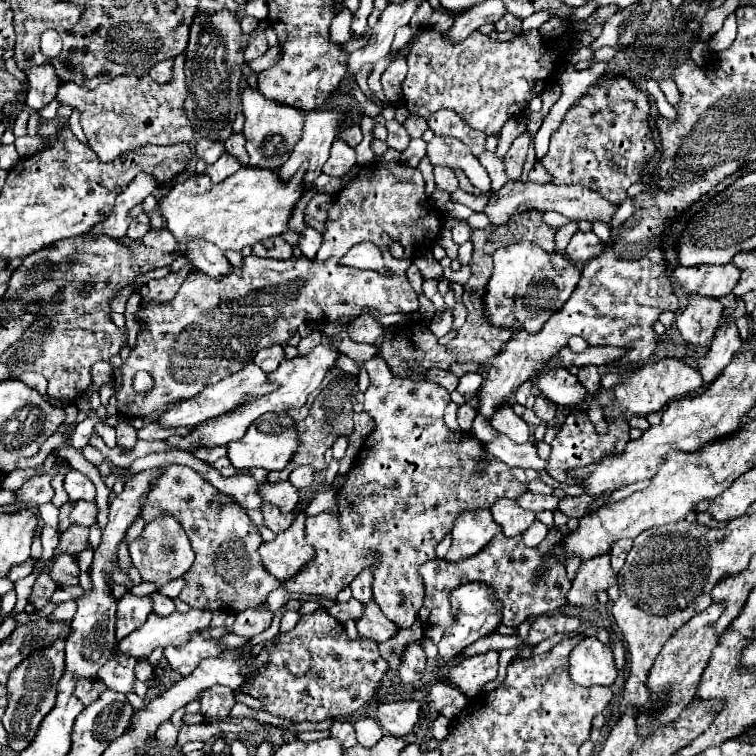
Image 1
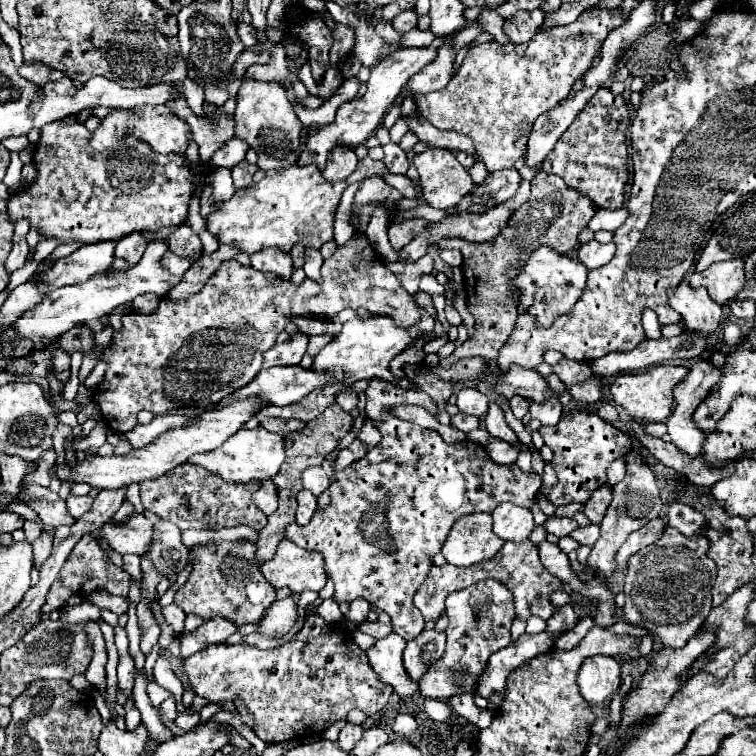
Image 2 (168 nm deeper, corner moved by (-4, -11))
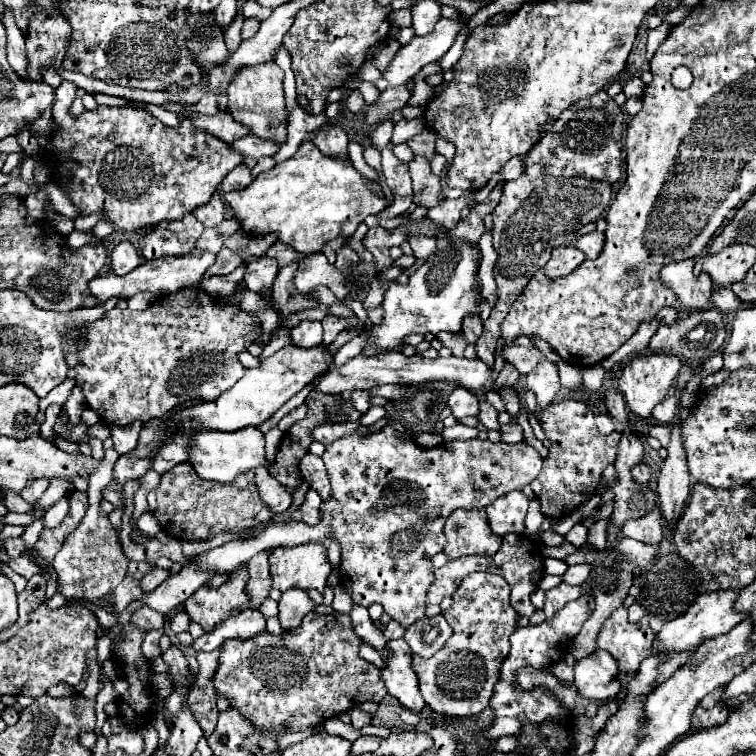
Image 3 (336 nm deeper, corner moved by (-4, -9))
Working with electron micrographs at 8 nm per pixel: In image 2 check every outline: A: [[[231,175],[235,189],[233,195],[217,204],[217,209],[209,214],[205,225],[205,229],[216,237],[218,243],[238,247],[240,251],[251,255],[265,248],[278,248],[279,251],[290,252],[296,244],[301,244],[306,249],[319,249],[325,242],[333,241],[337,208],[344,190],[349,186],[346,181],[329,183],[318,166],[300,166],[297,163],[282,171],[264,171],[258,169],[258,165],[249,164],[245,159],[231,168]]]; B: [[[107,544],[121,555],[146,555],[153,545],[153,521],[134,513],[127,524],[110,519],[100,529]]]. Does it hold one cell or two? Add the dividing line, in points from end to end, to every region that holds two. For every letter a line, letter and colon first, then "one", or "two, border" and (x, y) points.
A: two, border (258, 169), (254, 173), (253, 180), (249, 185), (235, 189)
B: one

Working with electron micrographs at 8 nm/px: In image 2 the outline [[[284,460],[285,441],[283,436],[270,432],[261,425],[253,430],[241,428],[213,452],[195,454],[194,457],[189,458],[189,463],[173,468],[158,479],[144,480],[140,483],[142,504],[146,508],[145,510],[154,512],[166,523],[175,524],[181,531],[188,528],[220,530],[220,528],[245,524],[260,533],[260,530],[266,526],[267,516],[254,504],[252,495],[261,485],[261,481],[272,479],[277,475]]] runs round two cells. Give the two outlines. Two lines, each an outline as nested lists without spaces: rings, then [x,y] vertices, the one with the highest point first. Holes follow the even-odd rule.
[[[258,426],[253,430],[241,428],[222,446],[213,452],[195,454],[189,458],[189,463],[205,468],[207,472],[220,476],[221,480],[229,483],[247,484],[251,481],[265,481],[277,475],[285,460],[284,437],[268,431],[266,427]]]
[[[184,463],[158,479],[144,480],[139,484],[145,510],[154,512],[166,523],[175,524],[181,531],[188,528],[220,530],[245,524],[258,533],[267,523],[267,516],[252,501],[252,495],[260,485],[259,481],[229,483],[191,463]]]

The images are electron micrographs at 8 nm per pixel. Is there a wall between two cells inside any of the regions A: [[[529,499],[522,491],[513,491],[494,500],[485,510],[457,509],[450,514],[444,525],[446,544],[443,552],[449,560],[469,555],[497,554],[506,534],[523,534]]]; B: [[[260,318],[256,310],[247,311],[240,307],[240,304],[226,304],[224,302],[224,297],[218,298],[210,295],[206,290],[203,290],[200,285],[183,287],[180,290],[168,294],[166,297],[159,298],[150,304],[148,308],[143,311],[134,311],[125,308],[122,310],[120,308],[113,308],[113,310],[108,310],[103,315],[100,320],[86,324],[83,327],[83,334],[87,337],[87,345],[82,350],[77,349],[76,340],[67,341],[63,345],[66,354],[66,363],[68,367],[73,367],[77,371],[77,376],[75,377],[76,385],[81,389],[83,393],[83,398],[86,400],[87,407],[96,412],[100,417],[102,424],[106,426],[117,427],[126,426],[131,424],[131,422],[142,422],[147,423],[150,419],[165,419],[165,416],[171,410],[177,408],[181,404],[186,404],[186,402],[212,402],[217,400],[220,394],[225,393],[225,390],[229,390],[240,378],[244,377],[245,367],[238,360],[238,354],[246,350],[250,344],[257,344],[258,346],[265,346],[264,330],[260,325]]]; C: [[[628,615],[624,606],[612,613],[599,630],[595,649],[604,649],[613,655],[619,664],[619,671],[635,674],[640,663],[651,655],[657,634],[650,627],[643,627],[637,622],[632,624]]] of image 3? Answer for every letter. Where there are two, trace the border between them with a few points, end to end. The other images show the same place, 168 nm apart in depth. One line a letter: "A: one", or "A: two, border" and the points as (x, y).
A: two, border (485, 510), (489, 527), (495, 533), (502, 536)
B: one
C: one

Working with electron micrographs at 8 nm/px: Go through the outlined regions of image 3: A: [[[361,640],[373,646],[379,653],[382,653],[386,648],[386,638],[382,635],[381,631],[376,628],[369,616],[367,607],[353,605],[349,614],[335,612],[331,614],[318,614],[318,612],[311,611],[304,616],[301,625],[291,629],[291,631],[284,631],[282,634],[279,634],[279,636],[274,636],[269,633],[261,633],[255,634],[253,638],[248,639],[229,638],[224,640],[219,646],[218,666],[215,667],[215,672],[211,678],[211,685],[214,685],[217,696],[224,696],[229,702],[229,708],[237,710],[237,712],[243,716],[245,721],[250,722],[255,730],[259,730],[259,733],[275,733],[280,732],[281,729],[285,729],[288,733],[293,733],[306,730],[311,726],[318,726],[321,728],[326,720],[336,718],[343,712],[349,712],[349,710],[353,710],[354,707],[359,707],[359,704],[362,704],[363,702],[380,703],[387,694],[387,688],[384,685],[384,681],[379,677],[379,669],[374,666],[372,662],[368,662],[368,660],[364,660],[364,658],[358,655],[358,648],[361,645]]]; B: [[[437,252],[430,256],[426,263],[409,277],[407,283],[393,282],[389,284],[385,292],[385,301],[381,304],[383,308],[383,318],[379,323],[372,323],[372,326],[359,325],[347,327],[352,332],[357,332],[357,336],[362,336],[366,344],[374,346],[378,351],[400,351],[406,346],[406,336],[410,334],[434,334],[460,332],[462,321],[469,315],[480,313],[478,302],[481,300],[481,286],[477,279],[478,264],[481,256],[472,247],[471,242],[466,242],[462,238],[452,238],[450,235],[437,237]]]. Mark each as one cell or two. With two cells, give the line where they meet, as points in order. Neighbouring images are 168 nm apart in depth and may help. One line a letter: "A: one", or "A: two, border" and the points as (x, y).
A: two, border (348, 614), (347, 616), (353, 631), (361, 639)
B: one

